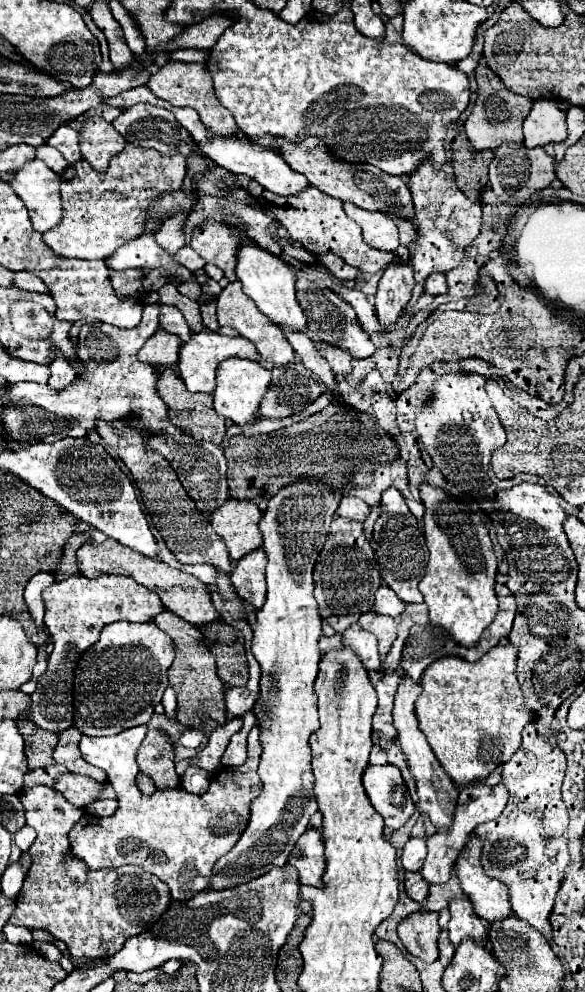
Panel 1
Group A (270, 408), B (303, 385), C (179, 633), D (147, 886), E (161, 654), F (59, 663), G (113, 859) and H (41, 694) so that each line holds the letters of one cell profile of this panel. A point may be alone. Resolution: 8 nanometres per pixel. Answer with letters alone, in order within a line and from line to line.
A B
C
D
E
F H
G

